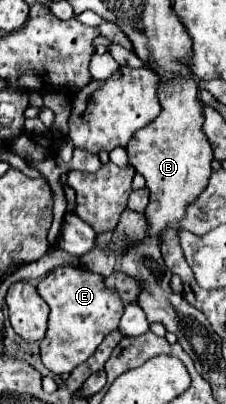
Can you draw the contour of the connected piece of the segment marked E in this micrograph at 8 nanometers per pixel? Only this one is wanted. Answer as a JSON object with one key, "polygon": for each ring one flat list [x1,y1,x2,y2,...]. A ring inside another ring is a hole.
{"polygon":[[56,267,36,287,48,303,48,331,40,341,42,363,56,375,70,373,80,363,88,361,104,337,118,329,124,305,114,287,106,287,104,277,80,267]]}

